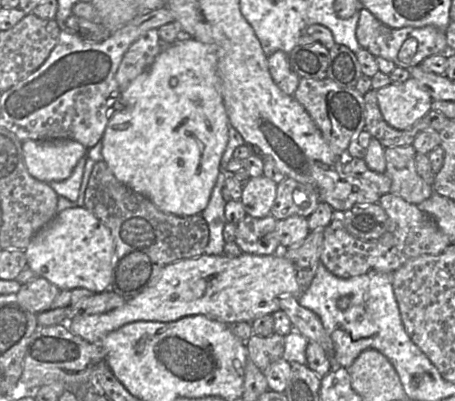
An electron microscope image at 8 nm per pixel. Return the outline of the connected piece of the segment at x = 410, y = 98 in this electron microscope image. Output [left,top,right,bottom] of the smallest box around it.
[376,77,433,130]

